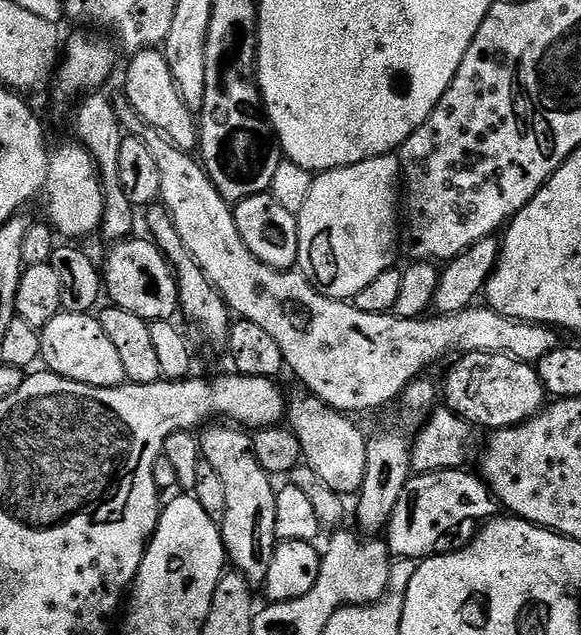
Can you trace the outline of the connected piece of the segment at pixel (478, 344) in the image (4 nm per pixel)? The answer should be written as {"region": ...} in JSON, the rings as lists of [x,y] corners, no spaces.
{"region":[[[115,97],[114,108],[123,131],[127,135],[142,138],[156,159],[156,165],[160,167],[161,205],[169,210],[176,232],[180,232],[180,240],[184,240],[196,264],[200,264],[208,280],[222,293],[226,305],[238,318],[247,318],[252,320],[252,324],[260,324],[264,332],[269,332],[275,338],[276,344],[280,344],[280,352],[288,370],[306,385],[303,387],[309,393],[331,406],[333,410],[358,416],[361,410],[378,410],[381,406],[388,405],[393,398],[394,401],[401,399],[409,382],[423,377],[433,362],[438,362],[445,356],[446,350],[507,354],[521,362],[537,364],[560,344],[559,331],[549,326],[539,326],[536,322],[517,322],[514,318],[505,318],[485,304],[475,304],[455,314],[433,316],[434,318],[399,318],[393,312],[360,312],[349,301],[325,298],[305,274],[293,269],[274,270],[248,250],[248,245],[237,231],[231,203],[227,202],[224,196],[220,196],[216,184],[212,184],[212,180],[206,175],[205,166],[191,151],[181,150],[176,144],[169,142],[159,130],[149,126],[134,111],[126,97]]]}

